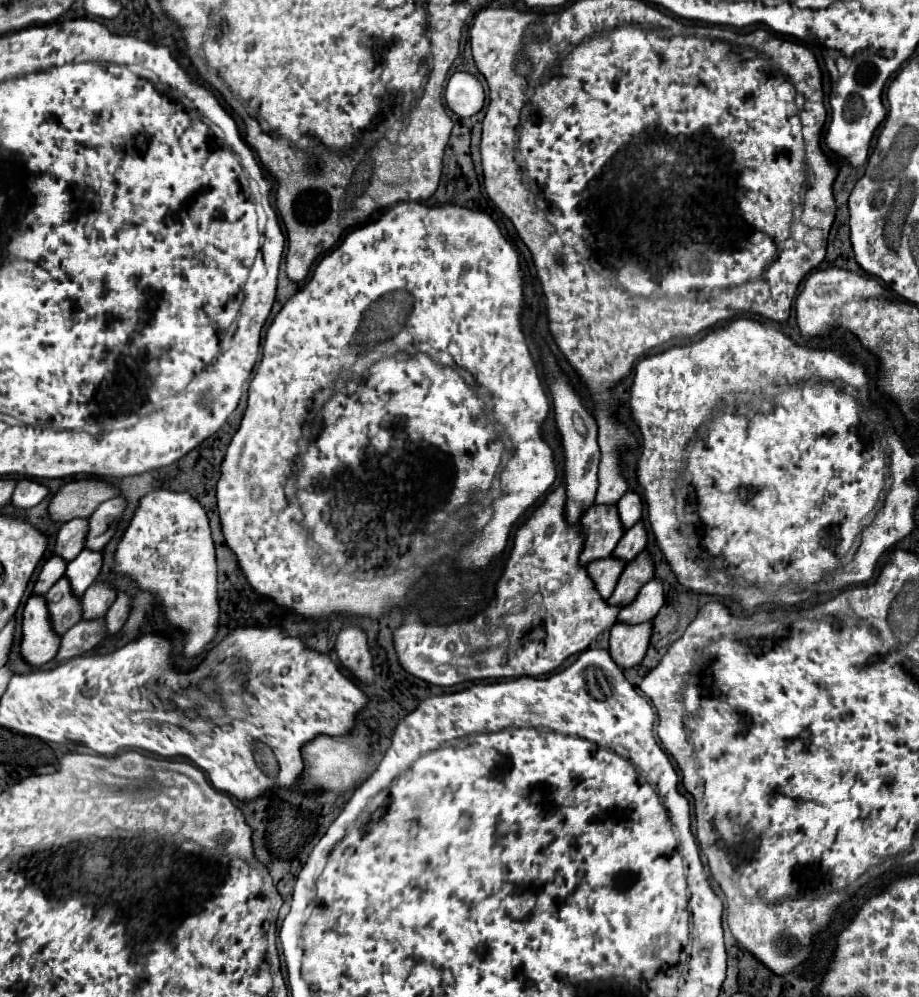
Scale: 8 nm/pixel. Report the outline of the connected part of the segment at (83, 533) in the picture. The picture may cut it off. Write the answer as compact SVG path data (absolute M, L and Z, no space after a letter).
M75 518L75 520L65 522L57 534L55 554L71 562L71 558L75 558L79 550L85 548L85 538L87 538L87 520L85 518Z

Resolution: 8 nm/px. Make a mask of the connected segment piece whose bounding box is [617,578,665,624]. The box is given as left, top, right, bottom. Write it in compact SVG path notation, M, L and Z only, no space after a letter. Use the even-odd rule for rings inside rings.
M653 578L639 590L639 594L635 596L633 602L623 606L623 610L619 612L617 620L619 622L627 622L627 624L647 622L647 620L655 618L655 614L663 606L663 602L665 602L663 582L659 578Z

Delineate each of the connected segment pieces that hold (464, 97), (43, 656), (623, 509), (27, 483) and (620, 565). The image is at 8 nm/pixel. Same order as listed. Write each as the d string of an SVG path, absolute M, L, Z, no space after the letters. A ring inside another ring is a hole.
M455 72L445 90L445 100L449 110L459 114L461 118L469 118L483 108L485 90L471 72Z
M31 594L23 610L23 658L31 666L45 664L57 656L59 644L61 636L52 629L45 597Z
M627 490L623 494L623 498L617 502L617 508L619 508L619 516L621 516L621 522L625 528L631 528L641 518L641 512L643 512L641 498L633 490Z
M21 478L17 482L17 488L13 492L13 498L11 502L17 506L17 508L31 508L35 504L39 504L45 496L49 494L49 488L33 478Z
M613 556L601 558L601 560L593 560L593 562L587 564L587 572L591 574L591 580L595 582L599 594L605 600L613 594L623 568L625 568L625 562L621 562L619 558L613 558Z

